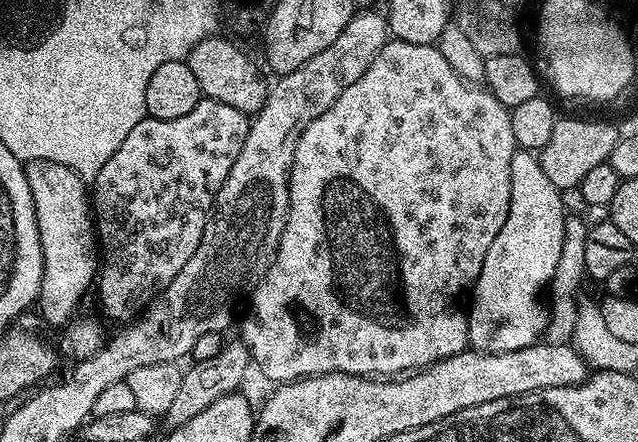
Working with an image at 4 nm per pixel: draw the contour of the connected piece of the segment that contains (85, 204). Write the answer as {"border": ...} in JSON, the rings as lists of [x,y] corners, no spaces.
{"border":[[[33,161],[26,166],[25,172],[31,187],[30,200],[35,203],[44,255],[37,309],[47,325],[63,327],[72,320],[71,313],[88,287],[90,289],[94,284],[99,271],[99,249],[91,199],[84,178],[63,164]]]}

